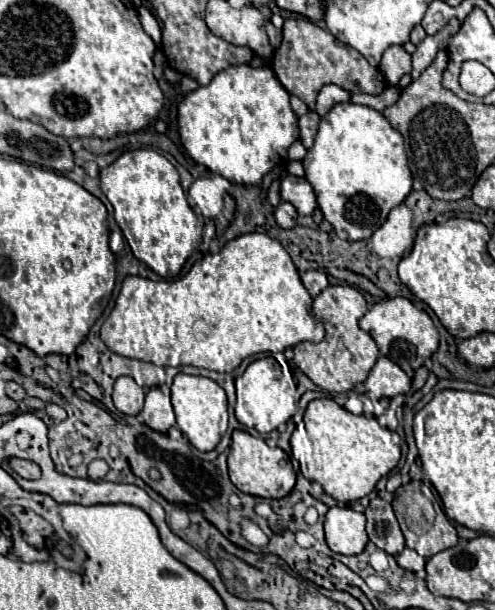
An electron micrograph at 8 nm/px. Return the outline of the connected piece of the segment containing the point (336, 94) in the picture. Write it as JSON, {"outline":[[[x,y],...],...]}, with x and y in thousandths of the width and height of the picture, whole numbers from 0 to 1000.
{"outline":[[[661,138],[648,144],[644,157],[640,157],[640,187],[644,190],[657,190],[677,170],[689,170],[689,167],[701,167],[709,161],[709,154],[701,148],[693,148],[689,141],[677,141],[677,138]]]}

